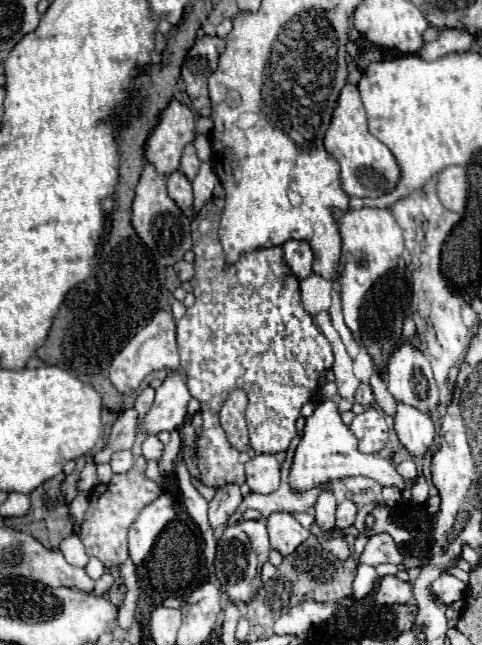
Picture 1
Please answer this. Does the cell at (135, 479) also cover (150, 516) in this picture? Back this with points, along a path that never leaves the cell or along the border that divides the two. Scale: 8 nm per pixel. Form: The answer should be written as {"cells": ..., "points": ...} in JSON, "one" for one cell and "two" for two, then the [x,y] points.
{"cells":"two","points":[[129,558],[129,527],[132,526],[137,515],[140,515],[143,507],[149,506],[149,503],[155,501],[161,495],[164,488]]}

